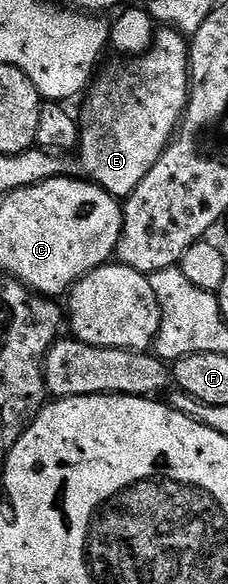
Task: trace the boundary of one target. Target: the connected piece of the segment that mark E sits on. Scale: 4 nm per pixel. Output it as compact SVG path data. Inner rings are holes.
M166 28L156 29L151 47L143 54L130 58L120 57L112 66L104 65L101 73L92 81L83 102L83 115L78 115L79 148L77 159L86 177L94 185L107 190L120 200L125 200L149 176L149 168L165 152L167 145L179 129L179 121L187 107L187 91L191 89L191 56L189 42L184 35Z

